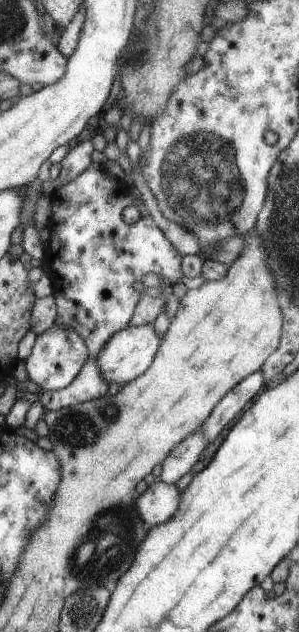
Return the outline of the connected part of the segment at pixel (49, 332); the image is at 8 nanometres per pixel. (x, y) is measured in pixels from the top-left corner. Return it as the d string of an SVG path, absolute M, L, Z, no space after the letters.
M51 325L41 334L36 335L30 354L24 361L27 376L43 391L56 391L65 388L86 362L86 345L73 329Z

